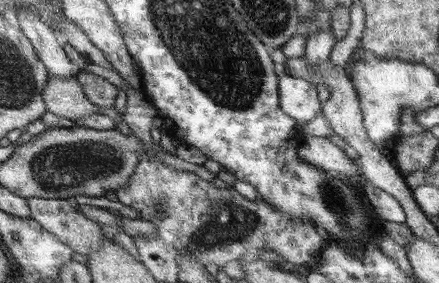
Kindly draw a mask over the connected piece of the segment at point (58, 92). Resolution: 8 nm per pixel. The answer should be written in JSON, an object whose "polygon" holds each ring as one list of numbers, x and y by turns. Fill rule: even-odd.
{"polygon":[[49,74,44,90,46,110,69,119,92,116,98,113,99,106,85,95,75,76,54,76]]}

